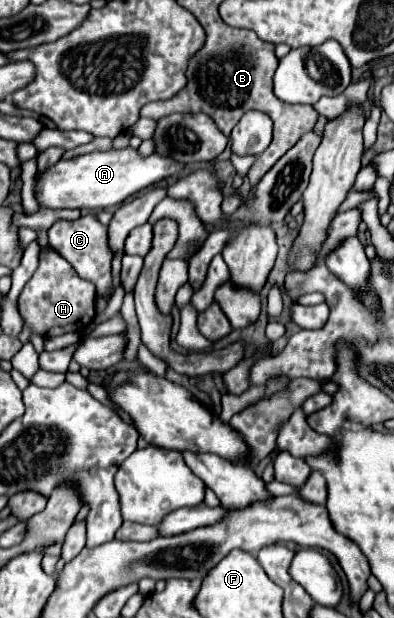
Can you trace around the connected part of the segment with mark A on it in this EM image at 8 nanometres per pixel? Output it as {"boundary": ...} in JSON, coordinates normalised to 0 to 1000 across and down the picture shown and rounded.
{"boundary":[[[322,236],[312,243],[272,243],[272,246],[231,246],[216,252],[195,252],[185,259],[150,259],[129,269],[89,301],[94,327],[109,337],[201,337],[201,340],[261,340],[307,330],[322,317],[348,314],[353,307],[388,301],[429,285],[444,285],[470,269],[449,259],[419,252],[358,252],[353,243]]]}

